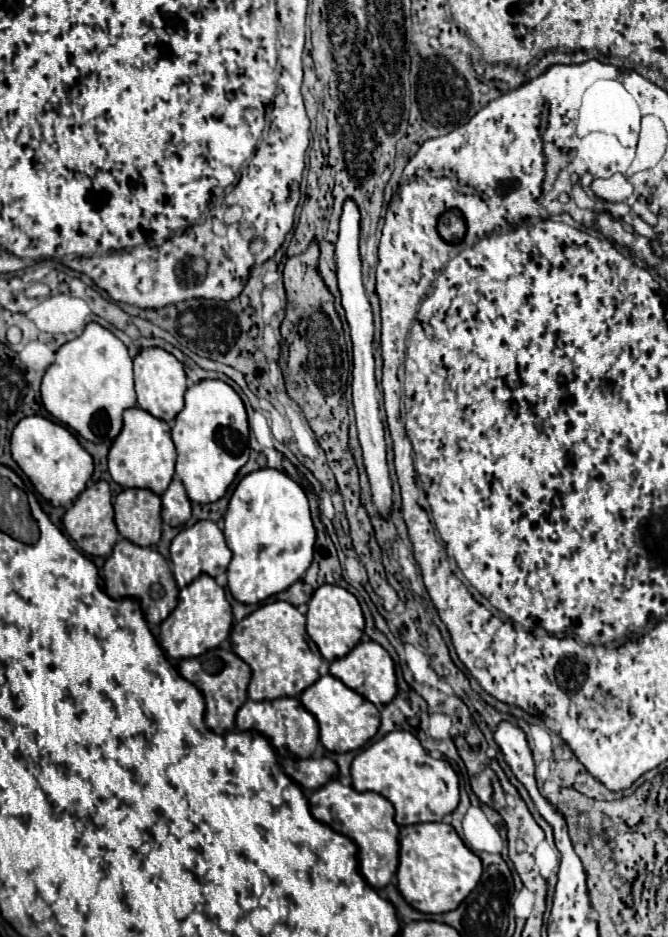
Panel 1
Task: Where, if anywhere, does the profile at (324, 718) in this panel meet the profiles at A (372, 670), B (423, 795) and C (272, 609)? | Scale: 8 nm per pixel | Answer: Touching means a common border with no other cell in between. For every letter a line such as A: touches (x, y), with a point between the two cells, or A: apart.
A: touches (351, 689)
B: touches (366, 744)
C: touches (310, 685)

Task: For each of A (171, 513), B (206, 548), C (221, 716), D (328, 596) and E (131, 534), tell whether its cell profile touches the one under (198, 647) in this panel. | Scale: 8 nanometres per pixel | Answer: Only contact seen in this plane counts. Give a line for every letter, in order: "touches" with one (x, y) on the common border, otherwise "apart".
A: apart
B: touches (197, 577)
C: touches (198, 655)
D: apart
E: apart

